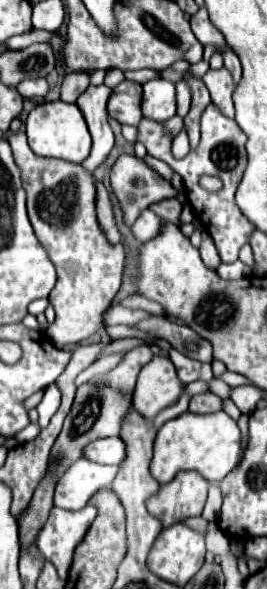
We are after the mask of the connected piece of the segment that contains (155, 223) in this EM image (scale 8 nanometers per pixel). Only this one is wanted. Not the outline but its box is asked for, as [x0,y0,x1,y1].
[131,208,161,240]

